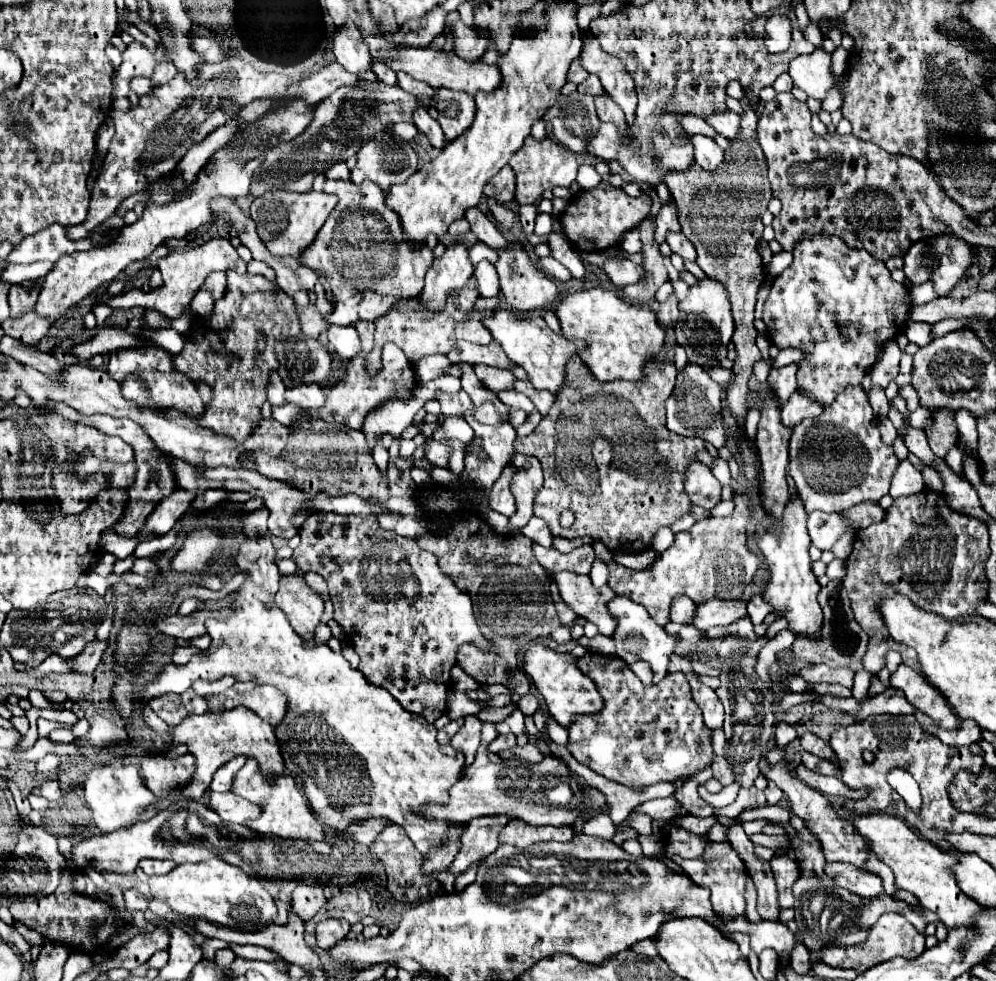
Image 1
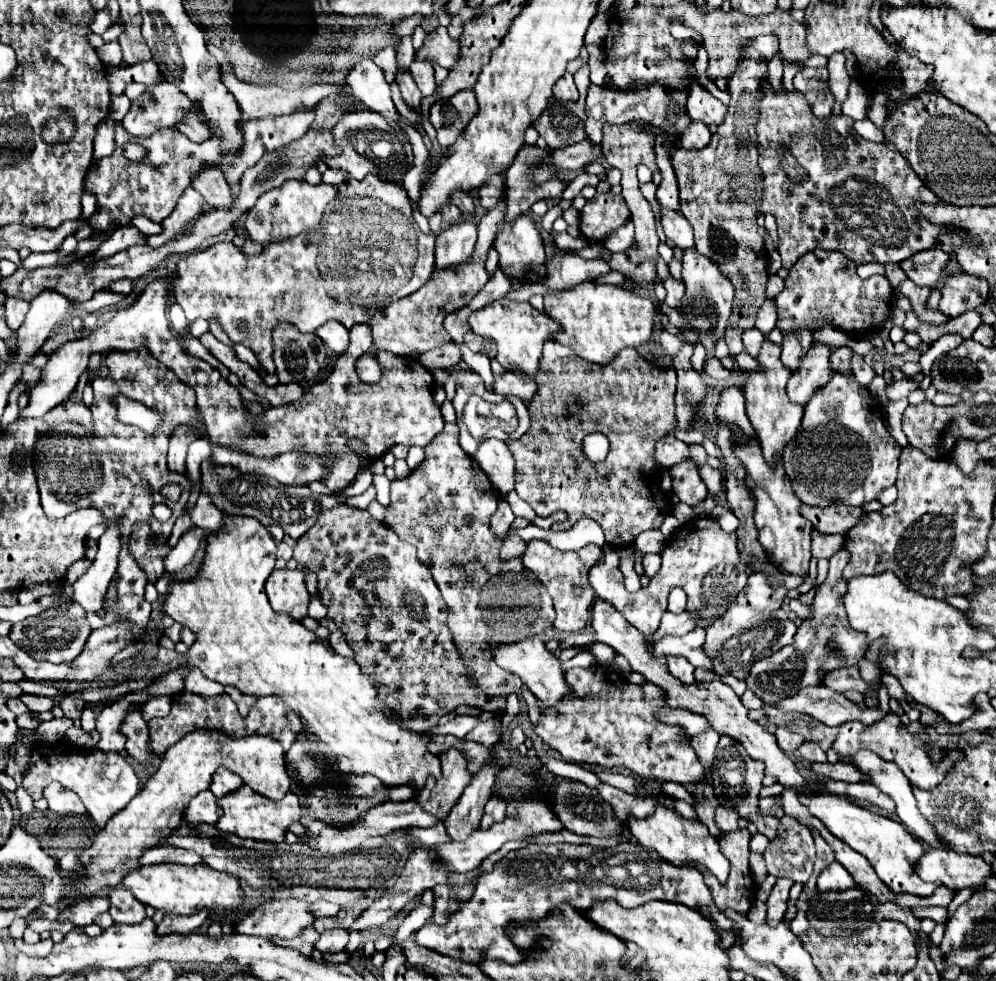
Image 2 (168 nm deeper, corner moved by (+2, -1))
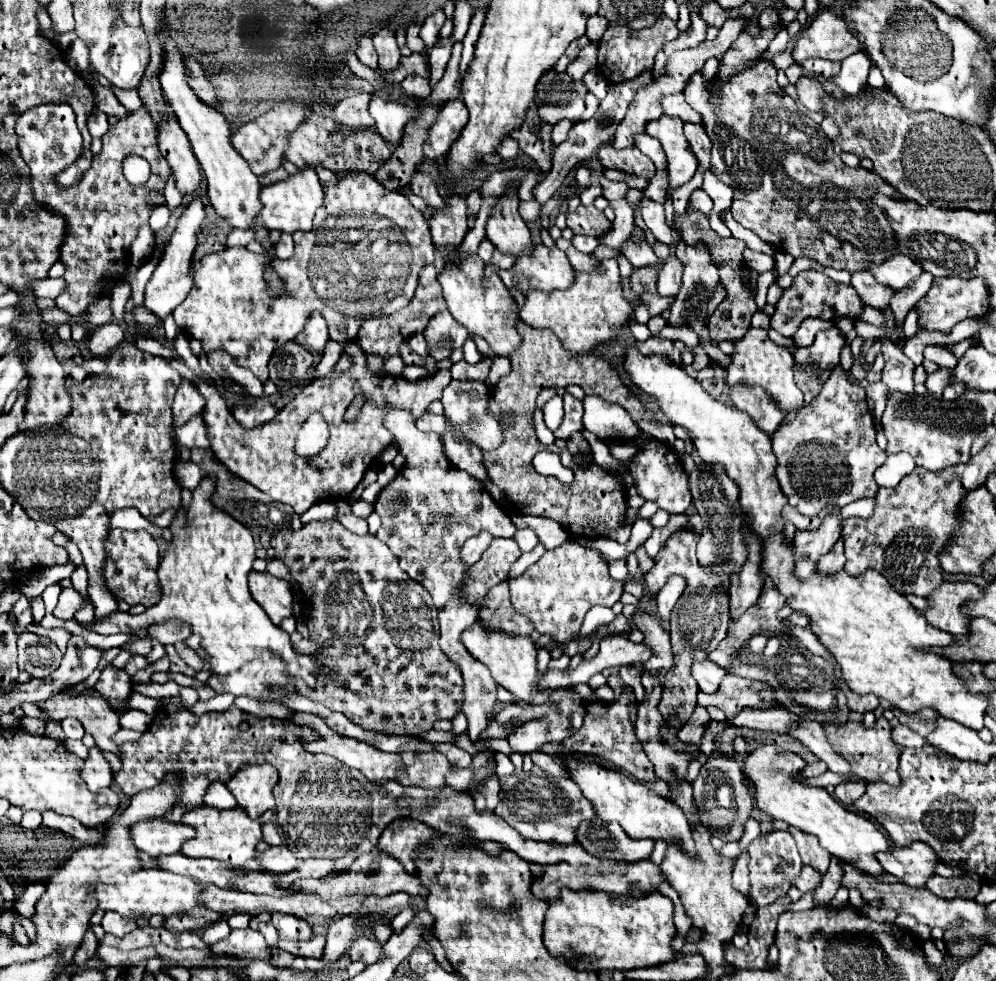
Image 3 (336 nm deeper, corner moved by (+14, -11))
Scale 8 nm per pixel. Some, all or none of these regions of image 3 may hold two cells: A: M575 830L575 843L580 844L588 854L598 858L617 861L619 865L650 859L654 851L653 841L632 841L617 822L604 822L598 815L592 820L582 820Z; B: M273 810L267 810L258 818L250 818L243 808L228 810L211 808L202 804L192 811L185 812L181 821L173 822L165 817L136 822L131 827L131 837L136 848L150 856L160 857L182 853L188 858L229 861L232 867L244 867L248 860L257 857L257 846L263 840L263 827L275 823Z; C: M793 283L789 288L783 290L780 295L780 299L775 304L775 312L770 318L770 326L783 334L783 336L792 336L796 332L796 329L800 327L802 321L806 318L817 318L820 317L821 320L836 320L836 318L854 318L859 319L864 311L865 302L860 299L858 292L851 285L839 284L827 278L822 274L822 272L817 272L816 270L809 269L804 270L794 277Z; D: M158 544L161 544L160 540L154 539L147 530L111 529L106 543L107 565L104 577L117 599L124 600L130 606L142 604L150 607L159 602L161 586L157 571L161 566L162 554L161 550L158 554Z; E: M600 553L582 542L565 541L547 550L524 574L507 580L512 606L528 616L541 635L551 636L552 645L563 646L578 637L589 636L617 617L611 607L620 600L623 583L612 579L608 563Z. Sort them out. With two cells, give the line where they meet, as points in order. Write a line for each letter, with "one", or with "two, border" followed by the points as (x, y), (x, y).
A: one
B: two, border (181, 821), (183, 820), (195, 830), (195, 833), (181, 846), (181, 852)
C: one
D: one
E: two, border (610, 607), (608, 605), (594, 605), (585, 614), (578, 632), (579, 636)

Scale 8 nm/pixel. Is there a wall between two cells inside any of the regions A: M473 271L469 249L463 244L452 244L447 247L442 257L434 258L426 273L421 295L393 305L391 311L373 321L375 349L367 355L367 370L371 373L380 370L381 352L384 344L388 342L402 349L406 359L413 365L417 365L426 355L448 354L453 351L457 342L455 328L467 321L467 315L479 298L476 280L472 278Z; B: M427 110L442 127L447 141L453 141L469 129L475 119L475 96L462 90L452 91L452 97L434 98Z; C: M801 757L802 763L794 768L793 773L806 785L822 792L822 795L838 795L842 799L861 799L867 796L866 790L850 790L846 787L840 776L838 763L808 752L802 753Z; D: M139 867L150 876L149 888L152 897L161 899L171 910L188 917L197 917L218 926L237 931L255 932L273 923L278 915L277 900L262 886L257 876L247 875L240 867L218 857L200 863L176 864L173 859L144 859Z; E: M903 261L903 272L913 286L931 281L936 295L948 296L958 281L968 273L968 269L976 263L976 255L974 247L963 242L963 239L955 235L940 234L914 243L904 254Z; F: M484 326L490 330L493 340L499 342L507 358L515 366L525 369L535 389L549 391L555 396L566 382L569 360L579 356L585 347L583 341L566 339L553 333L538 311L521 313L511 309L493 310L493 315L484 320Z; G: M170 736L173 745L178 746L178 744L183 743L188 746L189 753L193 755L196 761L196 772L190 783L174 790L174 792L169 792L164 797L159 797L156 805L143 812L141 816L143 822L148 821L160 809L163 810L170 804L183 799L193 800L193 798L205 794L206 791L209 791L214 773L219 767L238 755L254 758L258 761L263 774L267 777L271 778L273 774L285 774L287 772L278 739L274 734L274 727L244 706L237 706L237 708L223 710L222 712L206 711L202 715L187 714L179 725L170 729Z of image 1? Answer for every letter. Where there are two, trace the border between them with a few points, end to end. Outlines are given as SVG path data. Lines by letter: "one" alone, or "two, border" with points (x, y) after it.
A: two, border (471, 277), (464, 286), (449, 293), (441, 310), (426, 310), (420, 304), (419, 297)
B: one
C: two, border (801, 764), (809, 770), (821, 774), (839, 775)
D: two, border (177, 864), (168, 872), (150, 876)
E: one
F: one
G: one

